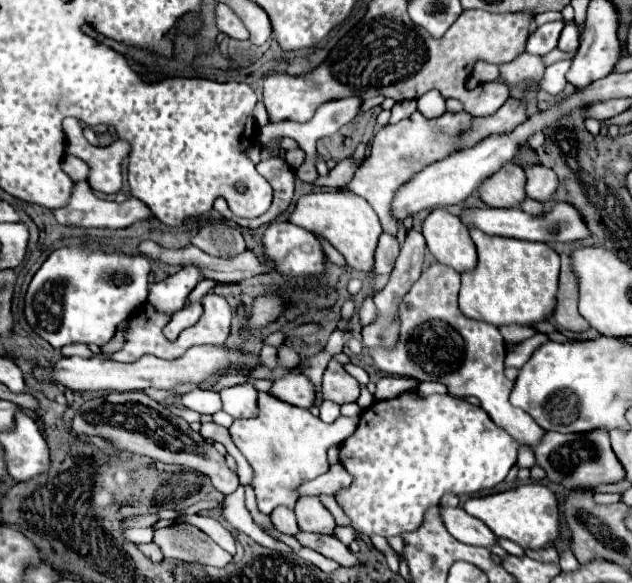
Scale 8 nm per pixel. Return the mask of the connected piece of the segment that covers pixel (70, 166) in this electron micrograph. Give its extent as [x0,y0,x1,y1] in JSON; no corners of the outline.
[62,155,90,181]

